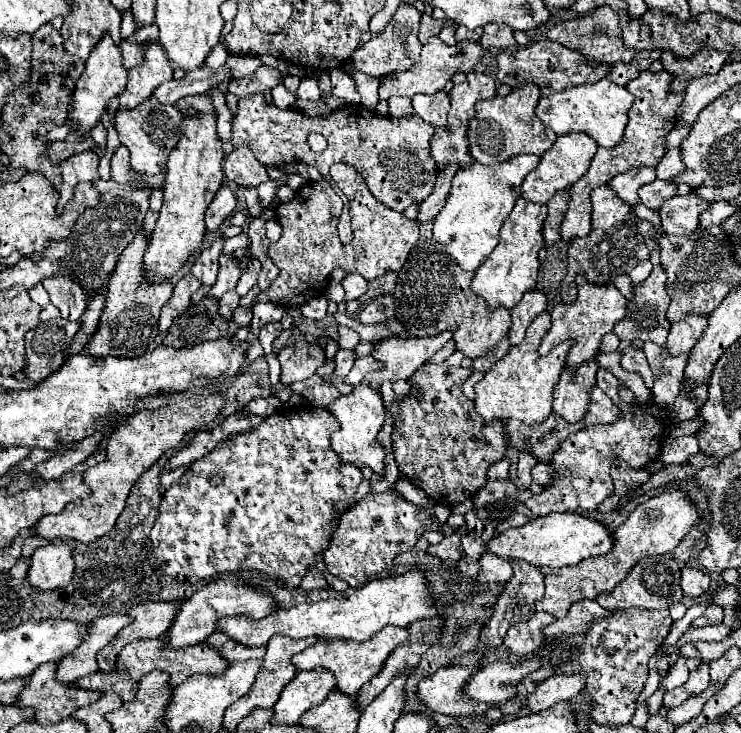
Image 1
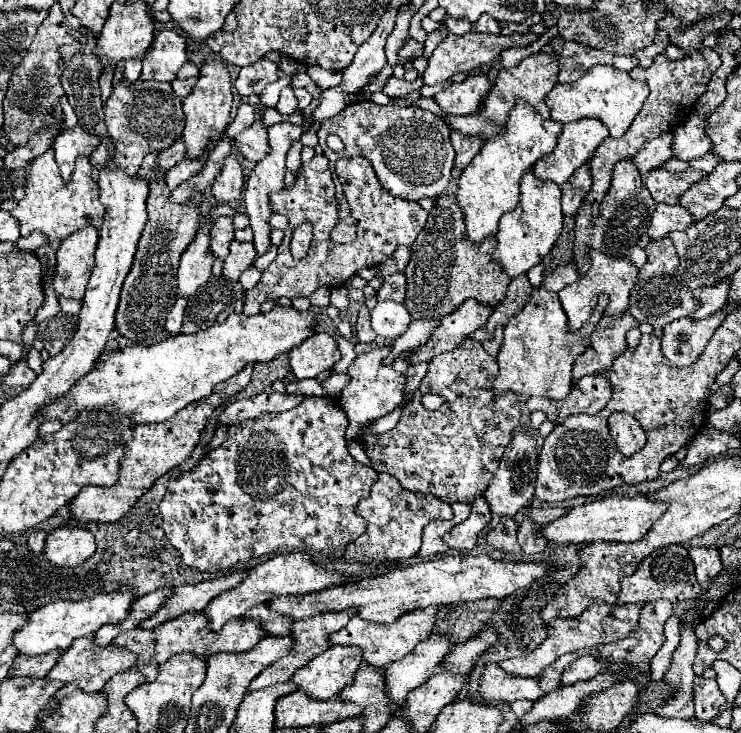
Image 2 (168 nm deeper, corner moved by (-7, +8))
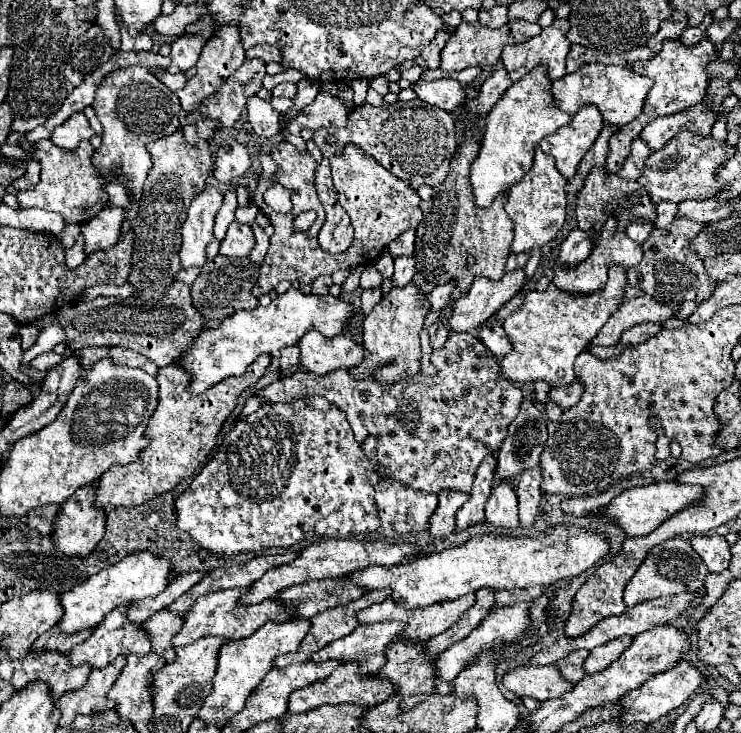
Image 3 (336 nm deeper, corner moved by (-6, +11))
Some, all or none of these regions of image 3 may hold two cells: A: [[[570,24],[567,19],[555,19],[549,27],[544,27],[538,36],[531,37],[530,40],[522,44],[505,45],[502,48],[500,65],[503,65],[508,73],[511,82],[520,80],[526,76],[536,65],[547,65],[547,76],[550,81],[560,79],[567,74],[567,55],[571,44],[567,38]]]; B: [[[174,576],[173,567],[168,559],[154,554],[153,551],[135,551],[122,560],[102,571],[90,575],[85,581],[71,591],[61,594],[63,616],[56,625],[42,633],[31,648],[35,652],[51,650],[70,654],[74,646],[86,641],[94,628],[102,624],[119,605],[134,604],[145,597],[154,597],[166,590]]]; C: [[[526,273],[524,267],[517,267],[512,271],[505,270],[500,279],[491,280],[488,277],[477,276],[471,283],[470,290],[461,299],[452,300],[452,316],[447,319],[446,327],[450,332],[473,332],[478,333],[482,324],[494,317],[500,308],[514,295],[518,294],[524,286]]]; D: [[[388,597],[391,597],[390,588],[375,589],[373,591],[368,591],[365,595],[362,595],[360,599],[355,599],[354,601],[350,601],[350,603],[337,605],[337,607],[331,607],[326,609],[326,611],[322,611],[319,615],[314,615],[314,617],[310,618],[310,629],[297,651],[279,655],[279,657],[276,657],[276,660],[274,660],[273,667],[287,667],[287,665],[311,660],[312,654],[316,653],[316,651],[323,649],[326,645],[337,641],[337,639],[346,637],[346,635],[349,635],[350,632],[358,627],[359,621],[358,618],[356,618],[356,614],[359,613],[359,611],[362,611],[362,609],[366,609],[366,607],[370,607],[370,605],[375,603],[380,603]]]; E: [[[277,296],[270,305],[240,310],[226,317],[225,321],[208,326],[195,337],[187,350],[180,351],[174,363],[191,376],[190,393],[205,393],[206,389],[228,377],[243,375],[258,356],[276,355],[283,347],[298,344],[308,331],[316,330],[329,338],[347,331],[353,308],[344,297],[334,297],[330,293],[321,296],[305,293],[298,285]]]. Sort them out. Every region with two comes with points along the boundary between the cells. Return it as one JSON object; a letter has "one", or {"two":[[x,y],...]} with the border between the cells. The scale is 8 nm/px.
{"A":"one","B":{"two":[[57,623],[58,629],[63,632],[76,632],[88,627],[93,628]]},"C":"one","D":"one","E":"one"}

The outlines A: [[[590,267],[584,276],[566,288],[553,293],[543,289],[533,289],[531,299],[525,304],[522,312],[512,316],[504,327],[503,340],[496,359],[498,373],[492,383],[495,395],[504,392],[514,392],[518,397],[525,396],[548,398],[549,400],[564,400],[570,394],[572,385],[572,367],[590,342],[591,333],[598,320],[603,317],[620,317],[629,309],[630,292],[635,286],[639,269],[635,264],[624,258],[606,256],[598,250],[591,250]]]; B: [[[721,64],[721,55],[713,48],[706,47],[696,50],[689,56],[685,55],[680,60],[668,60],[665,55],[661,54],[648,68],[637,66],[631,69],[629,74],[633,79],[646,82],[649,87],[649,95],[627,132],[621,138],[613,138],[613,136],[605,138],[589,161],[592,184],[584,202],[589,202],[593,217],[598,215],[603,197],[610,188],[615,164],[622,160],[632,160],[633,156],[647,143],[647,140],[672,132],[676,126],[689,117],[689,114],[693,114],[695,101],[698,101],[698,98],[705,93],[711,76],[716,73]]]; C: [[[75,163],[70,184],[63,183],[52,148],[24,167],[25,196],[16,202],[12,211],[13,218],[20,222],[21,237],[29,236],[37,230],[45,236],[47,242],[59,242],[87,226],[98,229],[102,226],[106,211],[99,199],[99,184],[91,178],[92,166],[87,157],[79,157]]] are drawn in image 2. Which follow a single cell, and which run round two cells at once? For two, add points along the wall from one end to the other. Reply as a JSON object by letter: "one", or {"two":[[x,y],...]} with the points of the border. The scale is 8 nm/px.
{"A":{"two":[[558,293],[566,324],[571,328],[584,322],[603,293],[607,299],[604,314]]},"B":"one","C":"one"}

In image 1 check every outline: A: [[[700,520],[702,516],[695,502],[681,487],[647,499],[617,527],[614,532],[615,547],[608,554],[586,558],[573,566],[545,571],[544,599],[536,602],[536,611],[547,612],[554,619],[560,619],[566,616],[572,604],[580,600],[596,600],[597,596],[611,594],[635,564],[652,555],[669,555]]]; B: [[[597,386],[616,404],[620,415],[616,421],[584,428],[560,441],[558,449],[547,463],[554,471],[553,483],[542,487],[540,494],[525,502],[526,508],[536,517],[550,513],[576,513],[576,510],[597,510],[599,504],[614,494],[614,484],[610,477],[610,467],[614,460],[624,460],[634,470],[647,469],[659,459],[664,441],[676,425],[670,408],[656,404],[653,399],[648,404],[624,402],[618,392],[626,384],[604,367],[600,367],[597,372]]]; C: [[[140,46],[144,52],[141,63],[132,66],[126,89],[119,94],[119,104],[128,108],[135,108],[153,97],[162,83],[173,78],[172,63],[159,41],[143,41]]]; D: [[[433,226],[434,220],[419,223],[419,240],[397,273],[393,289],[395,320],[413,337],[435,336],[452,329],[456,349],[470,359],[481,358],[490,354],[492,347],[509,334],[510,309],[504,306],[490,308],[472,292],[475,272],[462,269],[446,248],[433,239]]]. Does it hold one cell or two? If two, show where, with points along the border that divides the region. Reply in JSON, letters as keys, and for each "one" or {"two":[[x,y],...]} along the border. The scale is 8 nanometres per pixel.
{"A":"one","B":"one","C":"one","D":"one"}

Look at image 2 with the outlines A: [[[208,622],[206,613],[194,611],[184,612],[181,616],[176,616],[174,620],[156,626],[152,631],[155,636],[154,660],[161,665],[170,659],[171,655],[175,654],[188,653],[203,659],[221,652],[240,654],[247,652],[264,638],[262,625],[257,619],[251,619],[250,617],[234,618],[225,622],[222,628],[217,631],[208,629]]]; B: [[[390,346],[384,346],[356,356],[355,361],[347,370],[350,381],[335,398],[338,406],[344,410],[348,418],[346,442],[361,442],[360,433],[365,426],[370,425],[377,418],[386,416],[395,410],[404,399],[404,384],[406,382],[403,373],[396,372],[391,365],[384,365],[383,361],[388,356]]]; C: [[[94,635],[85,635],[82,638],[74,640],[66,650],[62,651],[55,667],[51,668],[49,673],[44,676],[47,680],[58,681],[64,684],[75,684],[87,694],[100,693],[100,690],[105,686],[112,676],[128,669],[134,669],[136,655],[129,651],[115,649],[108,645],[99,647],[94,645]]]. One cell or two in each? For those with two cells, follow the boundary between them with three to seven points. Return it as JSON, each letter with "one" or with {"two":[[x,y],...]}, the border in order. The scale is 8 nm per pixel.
{"A":"one","B":"one","C":"one"}

